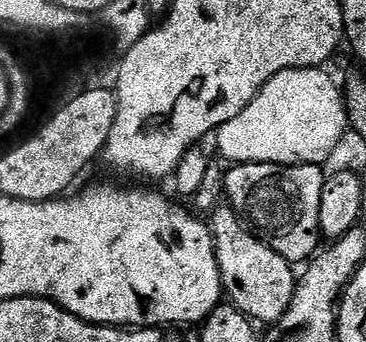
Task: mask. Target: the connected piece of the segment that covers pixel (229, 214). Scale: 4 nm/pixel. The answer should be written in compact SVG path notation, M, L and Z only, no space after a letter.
M222 204L209 215L210 235L214 237L214 255L222 277L222 288L229 305L255 323L273 324L280 321L288 304L292 304L295 267L284 256L272 252L245 221L235 212L233 206Z

